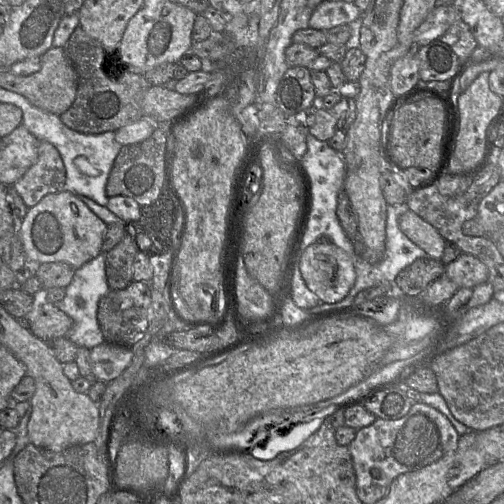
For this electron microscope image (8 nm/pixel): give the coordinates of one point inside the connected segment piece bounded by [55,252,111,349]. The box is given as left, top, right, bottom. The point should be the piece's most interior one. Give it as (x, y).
(89, 284)

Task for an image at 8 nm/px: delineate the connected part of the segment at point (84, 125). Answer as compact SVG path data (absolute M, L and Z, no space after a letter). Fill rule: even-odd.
M79 26L72 32L63 49L72 62L77 73L77 92L72 105L59 115L63 124L68 128L84 134L99 134L117 129L142 117L141 101L145 91L152 86L143 74L127 70L111 71L110 60L106 61L105 51L101 44L89 37Z

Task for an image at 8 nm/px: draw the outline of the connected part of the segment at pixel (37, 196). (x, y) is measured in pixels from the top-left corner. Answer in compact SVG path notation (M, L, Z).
M39 141L37 161L12 186L28 208L48 194L64 191L66 170L54 145Z

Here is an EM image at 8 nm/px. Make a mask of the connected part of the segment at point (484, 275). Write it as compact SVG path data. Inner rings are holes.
M461 253L456 260L447 264L444 275L455 282L458 288L471 288L487 282L489 278L487 266L477 257L466 253Z

